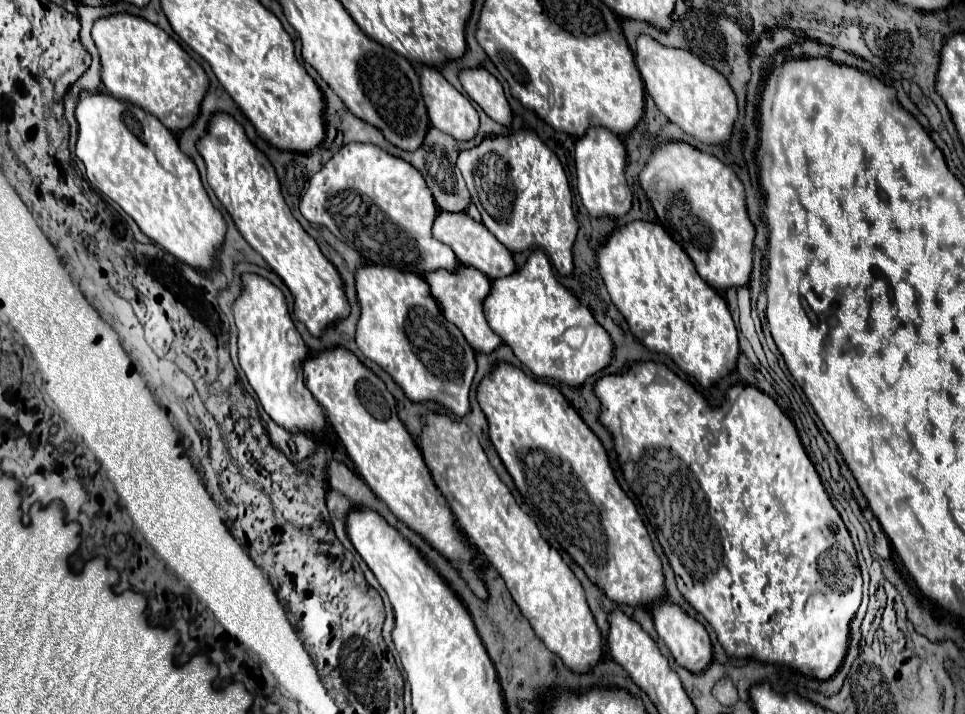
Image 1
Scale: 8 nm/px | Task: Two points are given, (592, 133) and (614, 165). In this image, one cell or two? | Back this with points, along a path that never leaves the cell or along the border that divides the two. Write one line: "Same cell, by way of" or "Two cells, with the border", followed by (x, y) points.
Same cell, by way of (601, 133), (614, 163)

